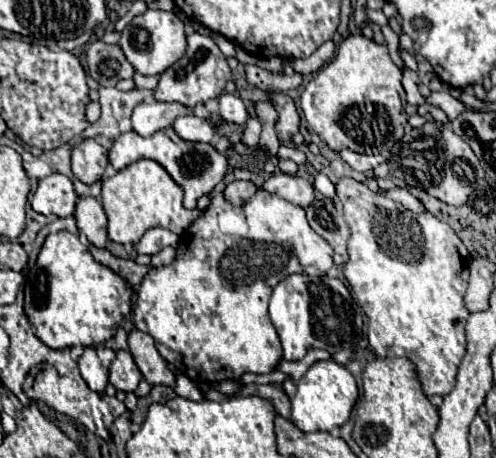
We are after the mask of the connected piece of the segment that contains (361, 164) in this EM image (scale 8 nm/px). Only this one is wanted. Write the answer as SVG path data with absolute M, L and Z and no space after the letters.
M343 149L341 153L341 159L347 161L355 171L373 171L377 165L379 165L379 157L369 157L369 155L361 155L361 153L353 153L349 149Z

